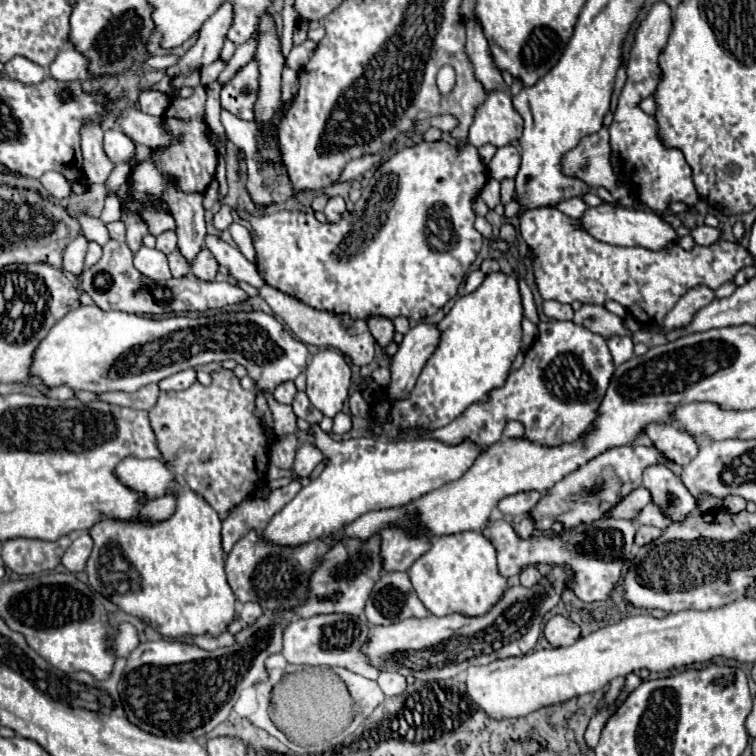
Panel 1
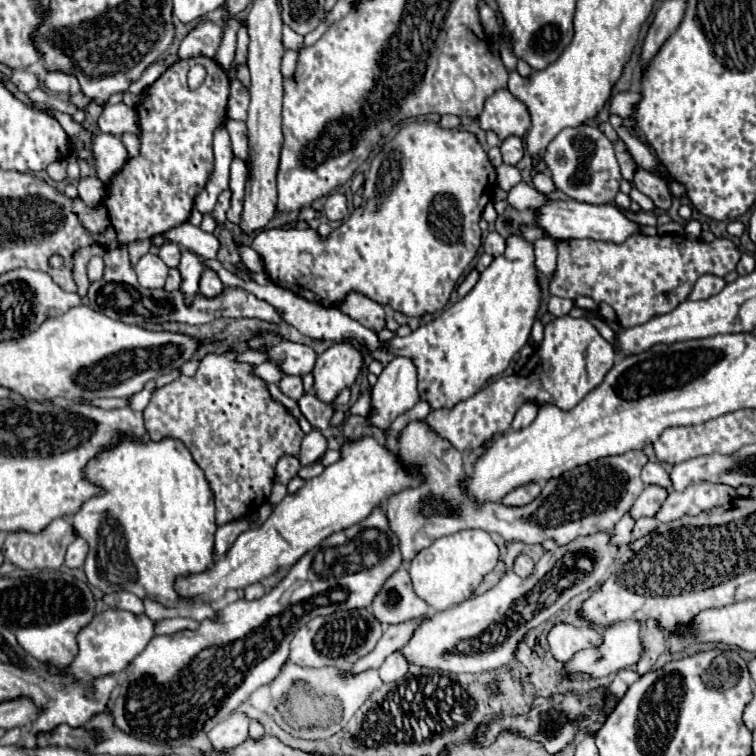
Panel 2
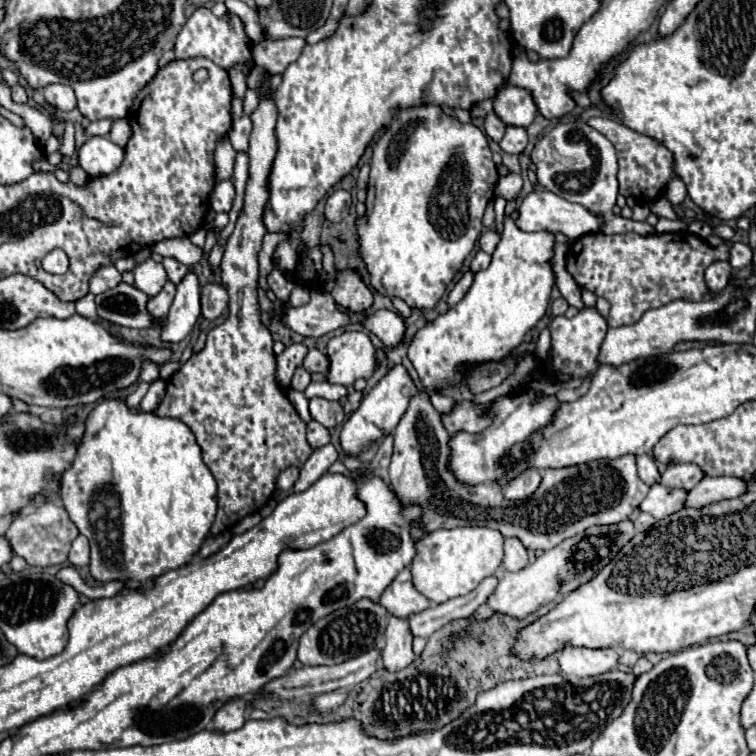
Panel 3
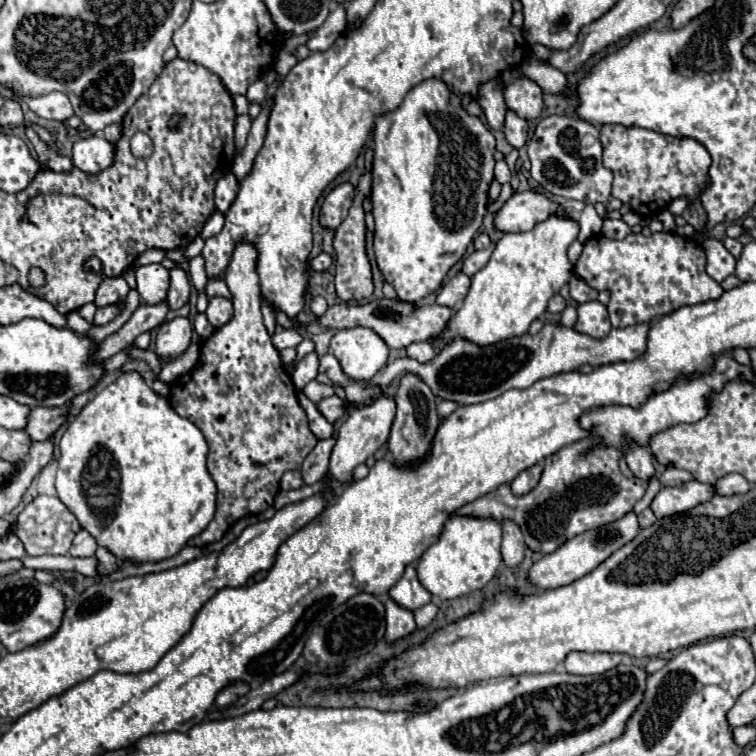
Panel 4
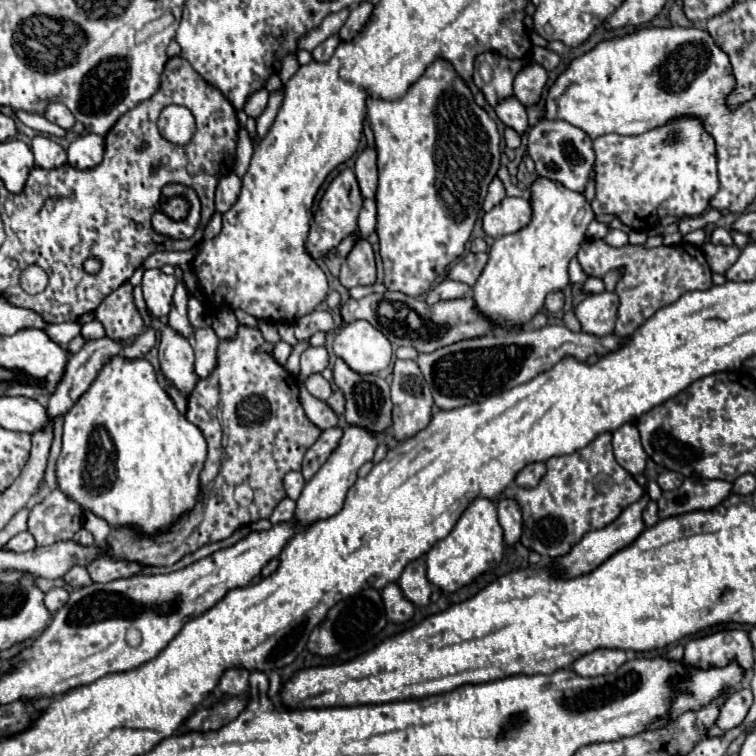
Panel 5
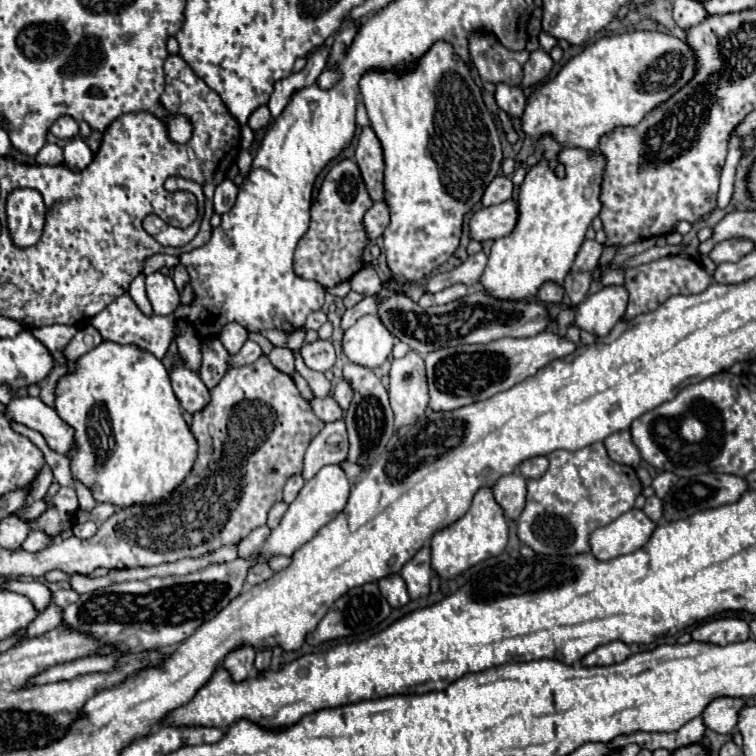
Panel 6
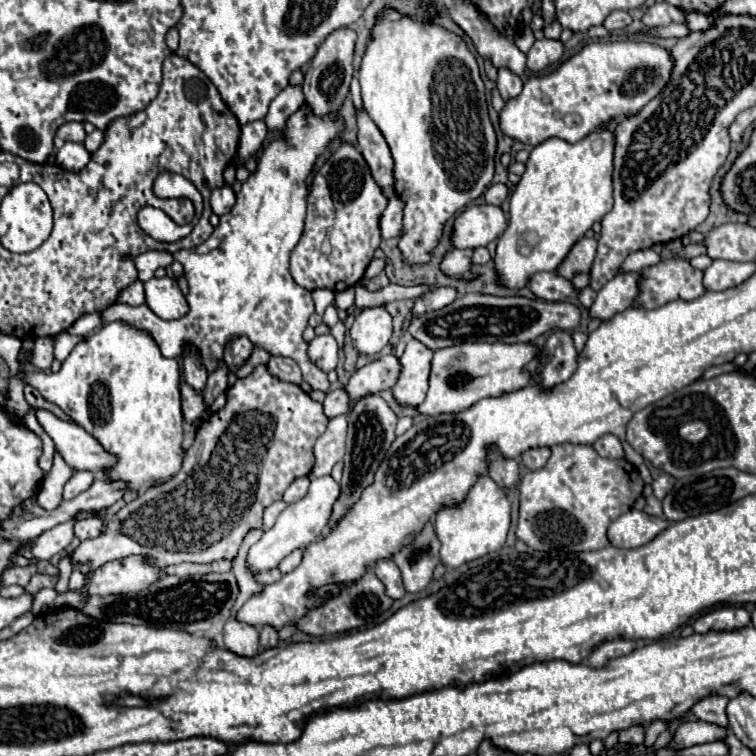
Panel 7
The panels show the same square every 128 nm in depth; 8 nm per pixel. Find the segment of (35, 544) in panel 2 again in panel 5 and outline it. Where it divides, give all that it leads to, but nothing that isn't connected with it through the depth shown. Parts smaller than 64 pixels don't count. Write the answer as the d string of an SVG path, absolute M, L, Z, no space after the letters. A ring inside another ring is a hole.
M60 488L52 490L38 502L28 518L28 532L36 538L36 546L50 546L60 540L70 540L82 528L84 512Z

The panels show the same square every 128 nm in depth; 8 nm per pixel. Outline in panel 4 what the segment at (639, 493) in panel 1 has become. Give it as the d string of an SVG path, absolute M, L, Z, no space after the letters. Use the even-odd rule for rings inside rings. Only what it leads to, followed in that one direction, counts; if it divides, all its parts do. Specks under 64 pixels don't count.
M690 480L688 484L682 484L676 488L662 488L652 502L652 510L658 518L672 516L678 512L686 512L702 502L708 502L714 494L716 494L716 488L712 484Z

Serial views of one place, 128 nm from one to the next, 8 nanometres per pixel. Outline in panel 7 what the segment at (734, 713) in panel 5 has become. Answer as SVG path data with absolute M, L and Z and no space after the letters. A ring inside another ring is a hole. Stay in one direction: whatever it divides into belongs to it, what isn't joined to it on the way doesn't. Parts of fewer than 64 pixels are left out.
M708 694L706 698L698 700L694 706L692 706L692 714L700 720L712 720L714 724L728 724L728 718L726 718L726 708L728 704L728 698L726 696L720 696L720 694Z

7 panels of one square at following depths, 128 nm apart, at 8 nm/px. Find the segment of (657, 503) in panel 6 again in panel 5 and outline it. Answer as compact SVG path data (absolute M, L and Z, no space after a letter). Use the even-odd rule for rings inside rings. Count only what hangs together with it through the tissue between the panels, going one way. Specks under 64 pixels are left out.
M650 500L644 508L644 522L646 522L646 526L654 526L658 522L658 506L654 500Z

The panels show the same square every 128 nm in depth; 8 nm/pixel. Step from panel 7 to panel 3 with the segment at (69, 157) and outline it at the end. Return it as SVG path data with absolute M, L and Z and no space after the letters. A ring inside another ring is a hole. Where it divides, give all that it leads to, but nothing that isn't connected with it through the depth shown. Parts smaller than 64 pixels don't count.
M92 136L78 148L78 164L88 176L114 172L124 160L124 150L106 136Z

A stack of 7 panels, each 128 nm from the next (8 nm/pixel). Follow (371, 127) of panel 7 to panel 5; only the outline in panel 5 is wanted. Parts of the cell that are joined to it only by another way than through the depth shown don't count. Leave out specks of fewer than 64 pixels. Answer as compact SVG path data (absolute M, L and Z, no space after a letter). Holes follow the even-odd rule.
M364 148L354 164L354 172L362 190L364 198L374 198L376 196L376 186L378 186L378 168L376 168L376 150L374 148Z

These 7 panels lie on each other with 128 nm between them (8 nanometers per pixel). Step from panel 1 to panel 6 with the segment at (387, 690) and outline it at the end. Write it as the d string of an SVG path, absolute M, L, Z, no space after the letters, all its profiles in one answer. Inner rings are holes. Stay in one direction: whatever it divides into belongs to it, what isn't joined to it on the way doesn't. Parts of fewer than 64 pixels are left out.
M390 574L390 576L386 576L386 578L380 578L378 586L380 586L382 596L388 600L388 604L390 604L392 608L400 608L400 606L408 604L410 596L408 596L408 592L406 592L406 584L404 584L404 580L400 578L400 574Z

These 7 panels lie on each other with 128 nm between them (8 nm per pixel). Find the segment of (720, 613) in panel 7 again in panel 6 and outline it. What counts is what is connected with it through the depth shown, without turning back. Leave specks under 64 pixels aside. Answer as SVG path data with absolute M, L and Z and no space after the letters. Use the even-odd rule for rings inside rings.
M724 616L704 622L692 630L692 640L712 642L712 644L732 644L750 638L750 628L744 618Z

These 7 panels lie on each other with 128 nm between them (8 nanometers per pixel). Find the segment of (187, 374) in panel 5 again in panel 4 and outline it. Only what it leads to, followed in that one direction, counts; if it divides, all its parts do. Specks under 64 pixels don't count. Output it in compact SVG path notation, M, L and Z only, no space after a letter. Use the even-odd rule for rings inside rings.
M174 318L158 328L156 354L162 360L180 358L192 342L192 324L188 318Z

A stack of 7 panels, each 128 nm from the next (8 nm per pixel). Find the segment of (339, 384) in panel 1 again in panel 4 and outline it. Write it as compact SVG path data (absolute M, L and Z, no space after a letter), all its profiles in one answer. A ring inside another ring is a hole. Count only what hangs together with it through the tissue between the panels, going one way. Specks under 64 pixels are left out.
M370 328L338 330L330 342L332 354L352 380L370 380L388 362L386 342Z

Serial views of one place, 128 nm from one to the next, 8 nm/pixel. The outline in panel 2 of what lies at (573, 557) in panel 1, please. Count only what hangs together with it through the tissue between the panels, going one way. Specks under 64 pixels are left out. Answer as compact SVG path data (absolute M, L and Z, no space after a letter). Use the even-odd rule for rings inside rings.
M626 514L618 524L616 528L612 530L614 536L612 536L612 544L616 546L626 546L632 542L632 528L634 528L634 518L630 514ZM500 562L500 564L498 564L498 566L496 566L496 568L494 568L494 570L492 570L484 580L482 580L482 582L480 582L480 586L474 590L472 596L476 596L476 594L484 594L484 592L490 590L492 586L496 586L498 580L500 580L500 576L504 576L504 568L506 568L504 562Z

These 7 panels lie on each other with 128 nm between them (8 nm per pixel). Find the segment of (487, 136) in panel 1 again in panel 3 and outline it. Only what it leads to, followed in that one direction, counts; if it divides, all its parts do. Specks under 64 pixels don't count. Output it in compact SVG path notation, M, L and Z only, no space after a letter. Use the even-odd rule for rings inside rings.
M508 86L502 92L498 92L494 112L504 120L504 124L528 128L536 118L538 108L532 100L532 94L526 88Z

